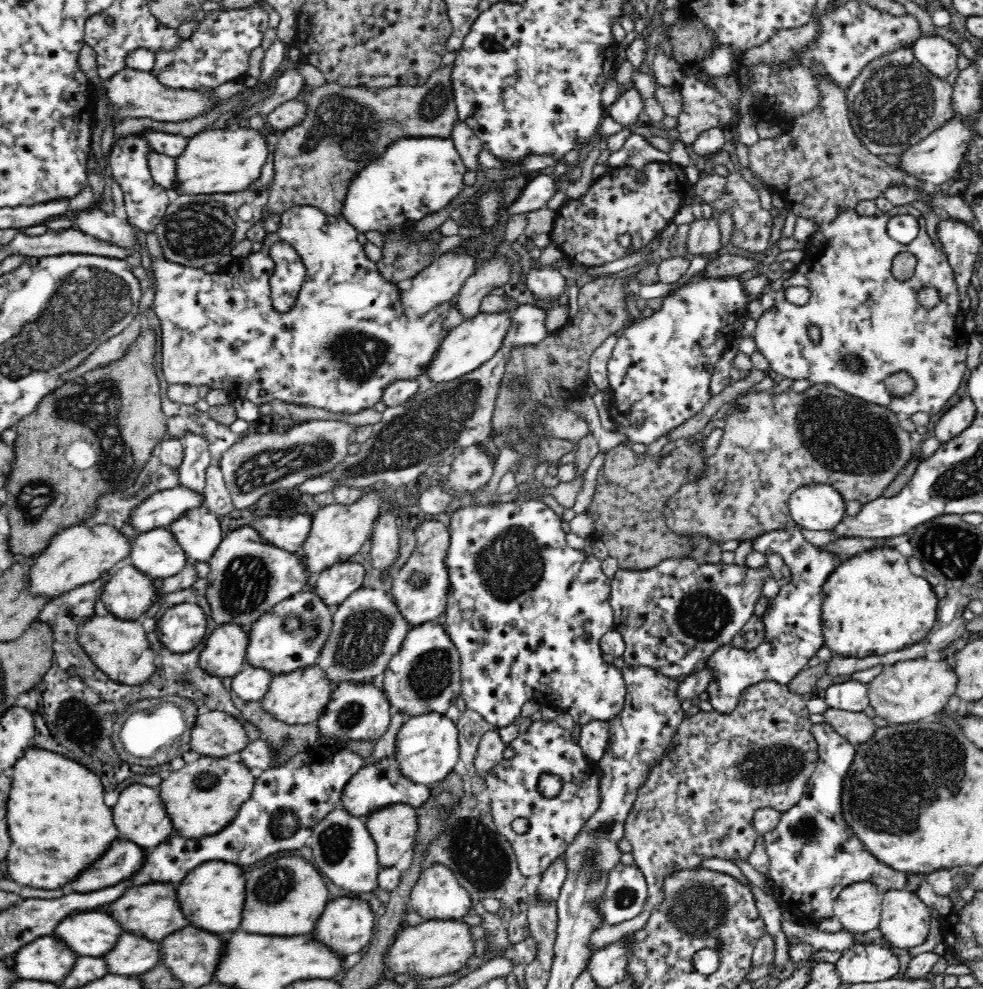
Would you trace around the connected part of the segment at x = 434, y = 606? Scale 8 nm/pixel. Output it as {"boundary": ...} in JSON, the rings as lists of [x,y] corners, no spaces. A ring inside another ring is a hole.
{"boundary":[[[424,521],[416,526],[416,548],[408,562],[394,574],[392,592],[398,609],[404,613],[410,626],[432,621],[446,611],[448,598],[452,587],[450,572],[446,564],[448,550],[451,544],[451,530],[442,521]]]}

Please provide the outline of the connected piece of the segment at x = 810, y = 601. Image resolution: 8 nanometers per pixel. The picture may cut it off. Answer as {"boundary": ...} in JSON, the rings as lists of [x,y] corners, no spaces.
{"boundary":[[[794,526],[786,530],[774,530],[766,532],[762,536],[758,536],[752,540],[753,549],[760,554],[778,554],[782,556],[786,568],[788,568],[791,576],[790,582],[780,586],[780,590],[776,596],[769,598],[768,606],[762,616],[764,623],[763,641],[753,650],[738,649],[731,644],[720,646],[714,654],[706,659],[706,666],[714,668],[716,672],[714,683],[709,687],[708,700],[714,711],[727,713],[738,705],[740,696],[750,686],[774,681],[780,684],[788,685],[803,669],[808,667],[808,661],[816,656],[817,651],[824,646],[821,606],[824,595],[821,594],[824,581],[828,575],[836,568],[833,562],[833,556],[827,554],[821,547],[816,547],[804,539],[800,527]]]}

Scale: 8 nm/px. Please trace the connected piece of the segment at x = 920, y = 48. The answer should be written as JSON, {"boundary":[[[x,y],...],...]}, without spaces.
{"boundary":[[[924,35],[912,45],[914,58],[937,78],[945,79],[956,70],[959,50],[952,42],[938,35]]]}

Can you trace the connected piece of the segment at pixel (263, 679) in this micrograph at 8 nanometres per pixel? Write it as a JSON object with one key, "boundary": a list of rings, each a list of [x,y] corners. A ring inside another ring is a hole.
{"boundary":[[[246,664],[242,672],[232,678],[232,690],[243,700],[264,700],[273,676],[273,673],[266,668]]]}

